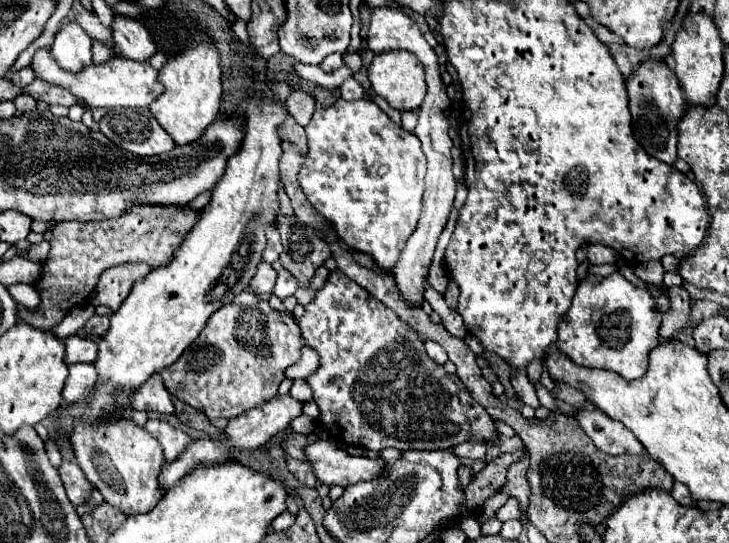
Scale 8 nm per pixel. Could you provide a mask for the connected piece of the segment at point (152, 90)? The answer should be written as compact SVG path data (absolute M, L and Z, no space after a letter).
M45 48L39 50L31 62L35 76L43 78L51 84L67 88L71 94L75 94L79 100L83 100L89 108L145 108L153 98L157 98L165 88L157 80L157 70L149 62L133 62L129 58L111 58L107 64L101 66L89 66L81 70L79 74L69 74L57 66L57 62L51 58L51 52Z

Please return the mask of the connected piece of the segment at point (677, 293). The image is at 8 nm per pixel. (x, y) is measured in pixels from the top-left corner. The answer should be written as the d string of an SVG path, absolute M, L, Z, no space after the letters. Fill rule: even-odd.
M673 286L669 288L669 310L663 316L661 324L661 338L663 340L673 340L689 322L691 312L691 302L689 294L683 286Z

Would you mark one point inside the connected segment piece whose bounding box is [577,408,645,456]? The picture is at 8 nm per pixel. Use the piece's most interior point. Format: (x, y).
(610, 436)

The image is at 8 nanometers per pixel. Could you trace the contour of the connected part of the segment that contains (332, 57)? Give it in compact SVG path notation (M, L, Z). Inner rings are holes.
M329 54L329 58L325 58L325 62L319 64L325 72L333 72L339 66L343 66L343 54Z

